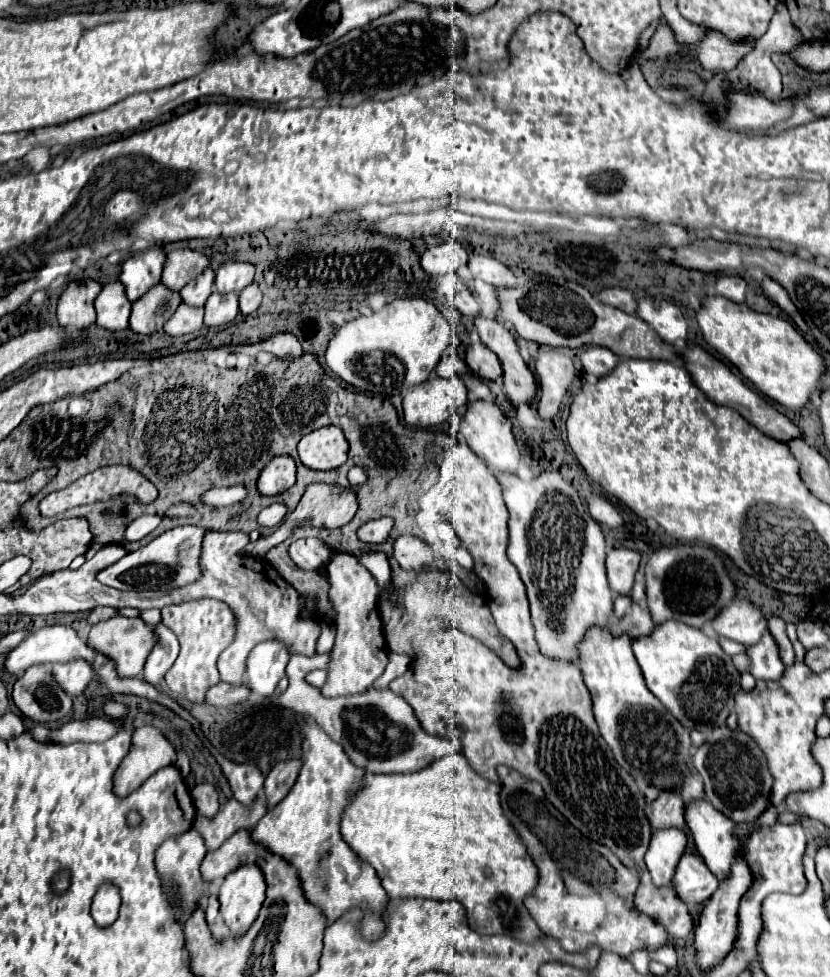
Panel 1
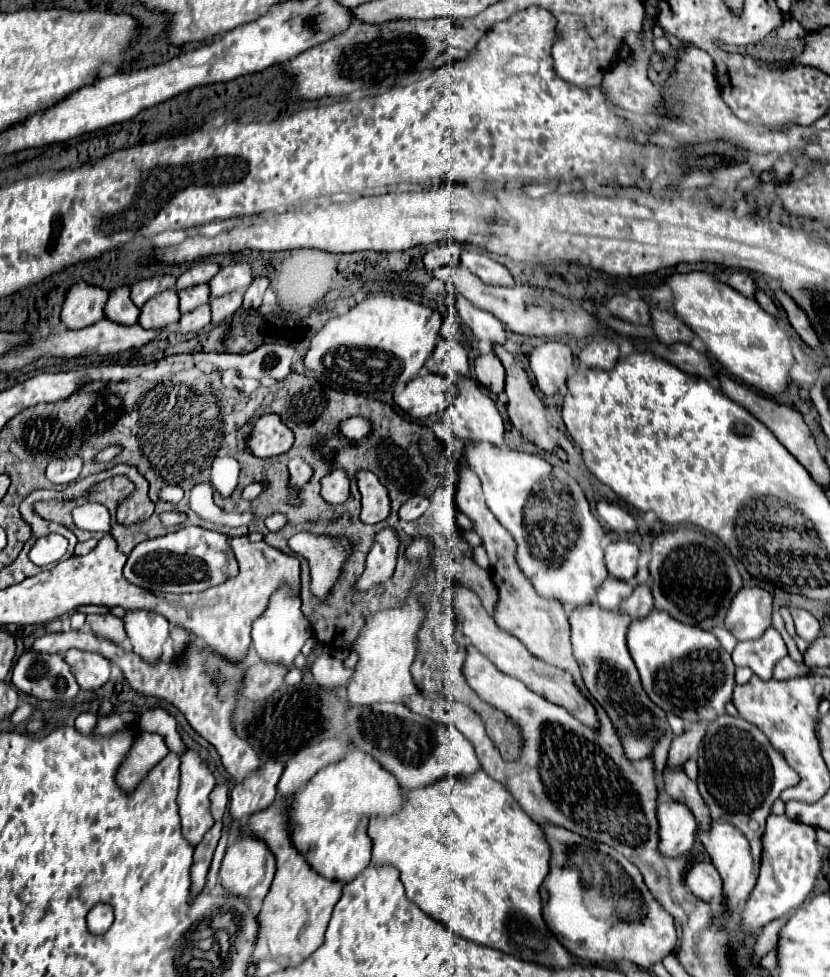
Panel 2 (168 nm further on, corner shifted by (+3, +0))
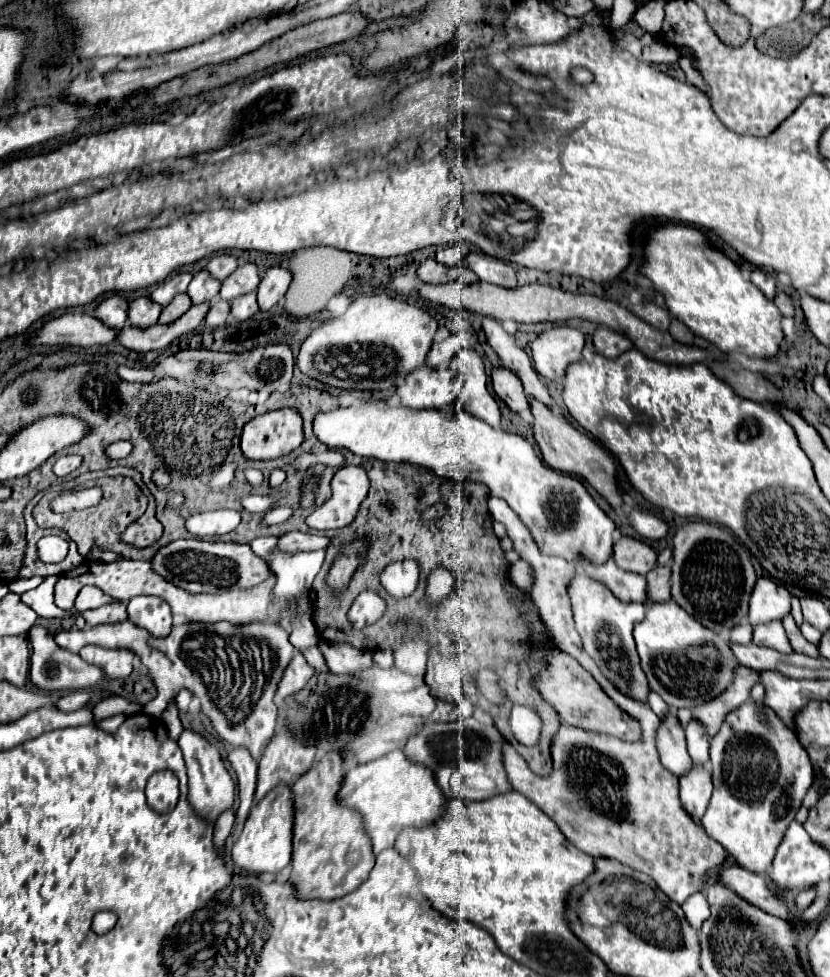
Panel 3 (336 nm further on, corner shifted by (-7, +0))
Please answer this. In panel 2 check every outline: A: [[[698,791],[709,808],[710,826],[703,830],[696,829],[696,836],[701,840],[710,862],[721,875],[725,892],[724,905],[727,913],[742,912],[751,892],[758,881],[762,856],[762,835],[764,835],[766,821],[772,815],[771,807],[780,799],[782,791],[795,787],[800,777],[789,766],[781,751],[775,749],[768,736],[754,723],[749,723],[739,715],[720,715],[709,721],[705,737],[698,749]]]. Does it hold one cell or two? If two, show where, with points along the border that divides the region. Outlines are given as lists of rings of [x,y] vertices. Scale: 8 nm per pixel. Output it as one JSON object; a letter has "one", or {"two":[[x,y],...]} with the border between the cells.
{"A":"one"}

